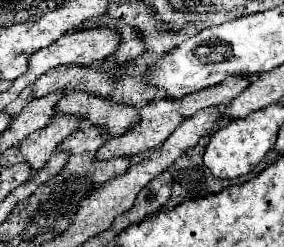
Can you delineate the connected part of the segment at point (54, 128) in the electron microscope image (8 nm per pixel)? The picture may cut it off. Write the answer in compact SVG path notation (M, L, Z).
M71 115L53 117L45 129L39 129L37 133L31 133L29 137L25 137L25 141L21 141L19 151L23 161L29 163L33 171L39 171L49 161L49 155L57 149L57 145L67 135L79 129L79 123L81 121Z

